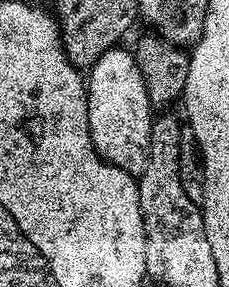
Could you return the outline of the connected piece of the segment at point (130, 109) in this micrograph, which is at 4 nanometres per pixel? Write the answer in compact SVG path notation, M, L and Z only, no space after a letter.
M123 48L105 51L105 55L101 55L89 70L85 81L89 135L93 147L104 161L121 171L138 175L145 171L145 163L149 163L153 106L145 91L145 79L141 71L137 71L134 52Z

